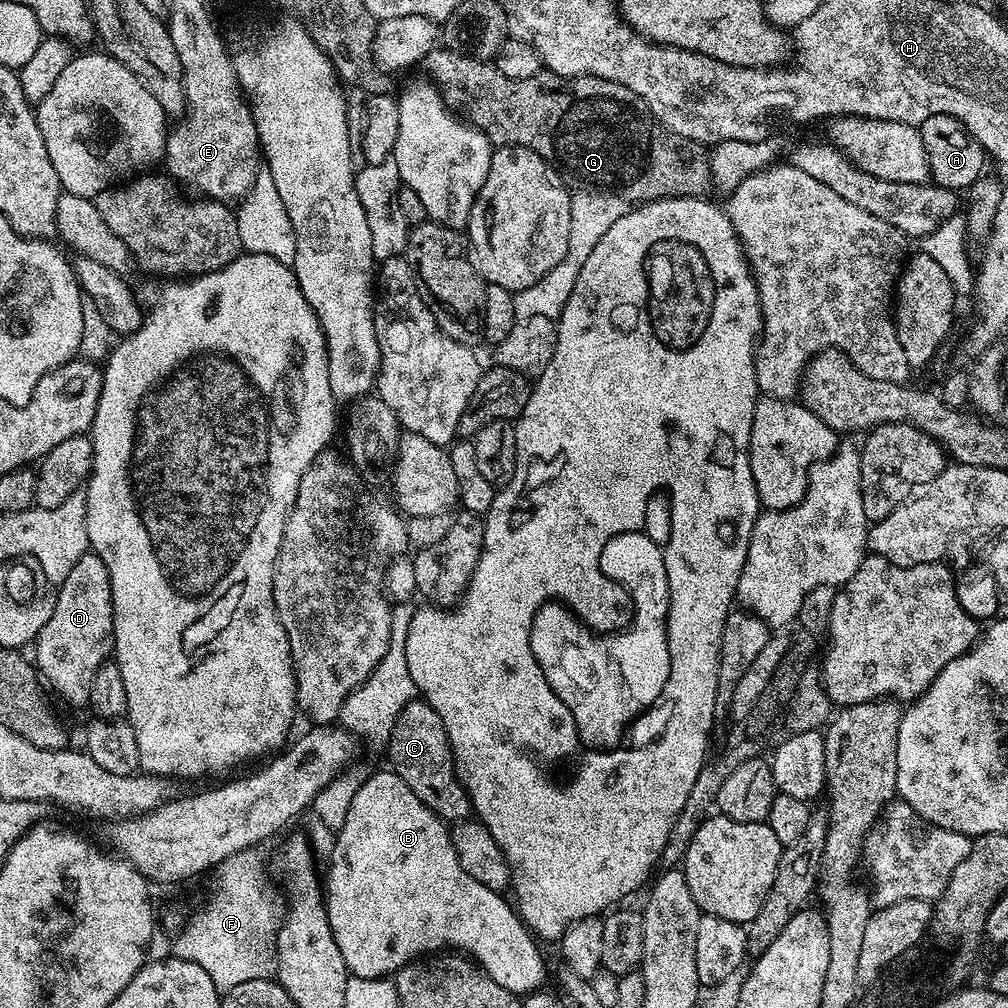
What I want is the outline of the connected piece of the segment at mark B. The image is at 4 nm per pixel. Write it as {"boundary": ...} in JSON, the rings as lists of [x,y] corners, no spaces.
{"boundary":[[[376,772],[361,782],[342,830],[335,833],[331,856],[328,880],[326,876],[328,921],[351,975],[371,980],[388,978],[425,954],[455,950],[475,960],[507,992],[537,991],[532,982],[546,958],[536,950],[537,941],[519,912],[504,901],[501,893],[482,886],[462,870],[462,862],[454,854],[449,825],[431,812],[395,772]]]}

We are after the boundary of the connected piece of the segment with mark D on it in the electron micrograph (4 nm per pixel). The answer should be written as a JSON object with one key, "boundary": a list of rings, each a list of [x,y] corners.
{"boundary":[[[93,551],[82,558],[70,570],[70,574],[59,585],[55,593],[50,622],[42,626],[42,630],[36,635],[34,649],[34,664],[39,675],[46,681],[47,687],[57,692],[68,704],[76,708],[84,708],[90,698],[90,682],[94,682],[94,674],[109,659],[110,645],[113,643],[112,634],[112,587],[110,586],[110,574],[102,562],[102,558]]]}

